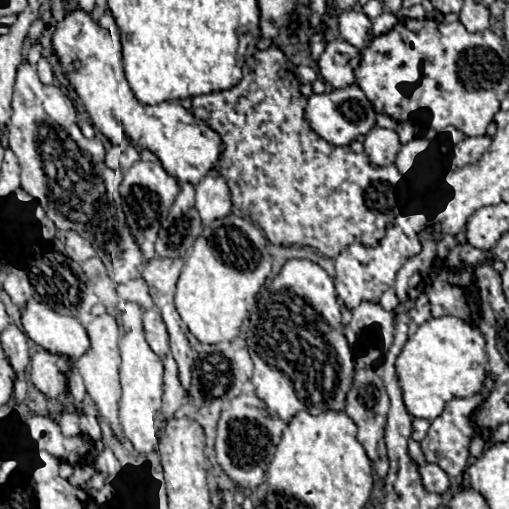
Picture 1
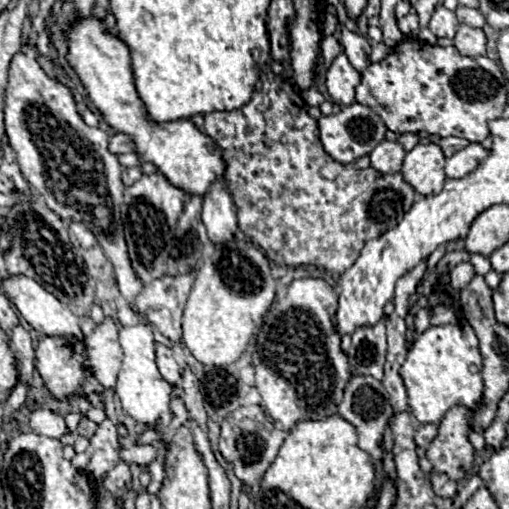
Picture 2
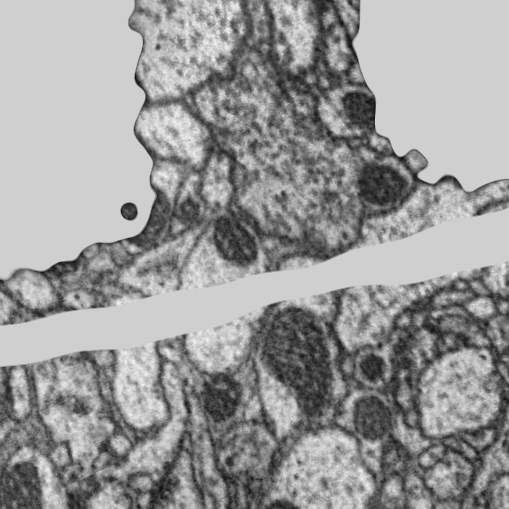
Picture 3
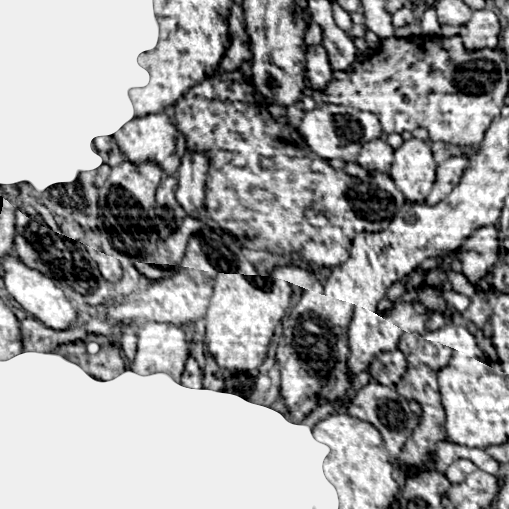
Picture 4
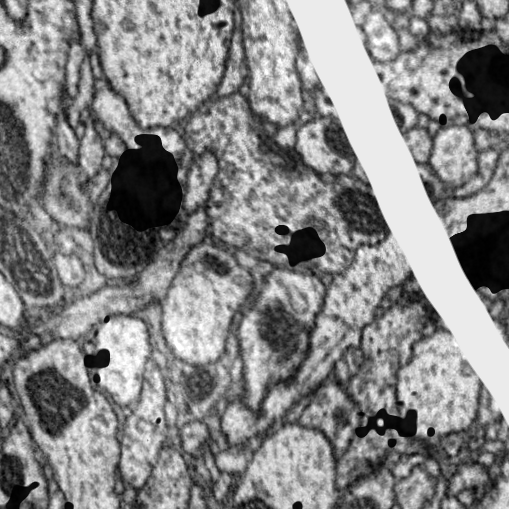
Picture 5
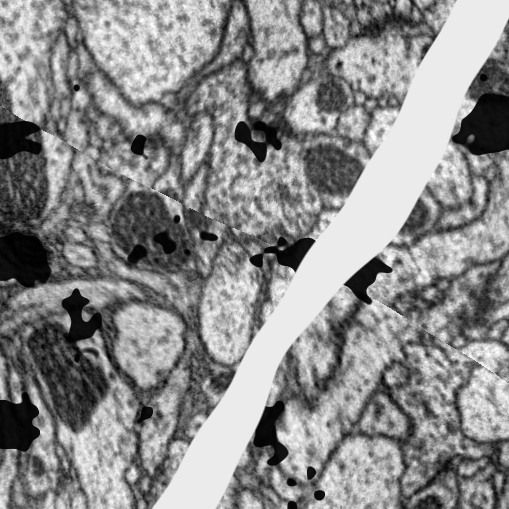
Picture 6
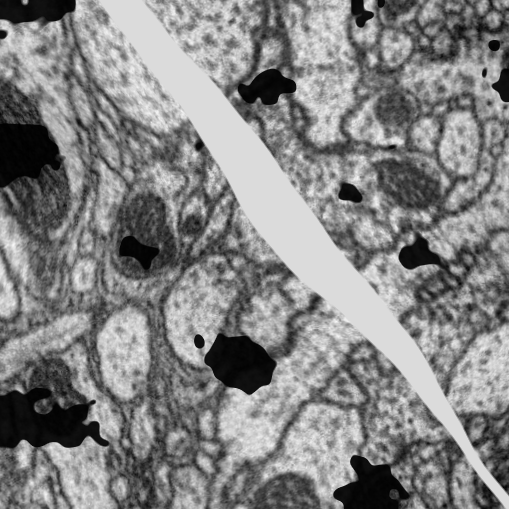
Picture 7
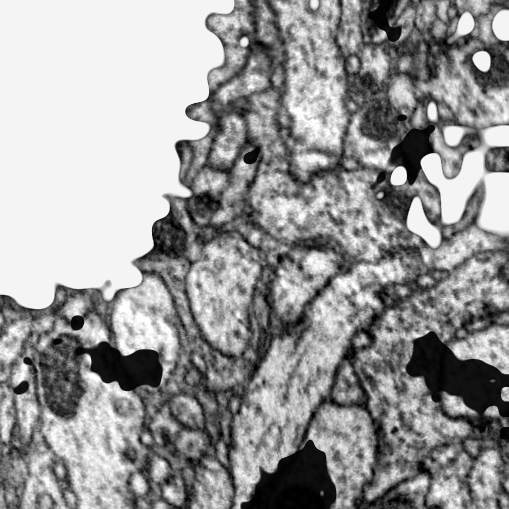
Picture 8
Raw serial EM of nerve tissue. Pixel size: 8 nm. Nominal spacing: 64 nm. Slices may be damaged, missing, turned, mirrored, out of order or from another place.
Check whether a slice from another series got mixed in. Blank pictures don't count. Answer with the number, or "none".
none

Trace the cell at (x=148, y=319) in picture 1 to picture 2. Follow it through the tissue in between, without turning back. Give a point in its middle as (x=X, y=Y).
(x=167, y=365)

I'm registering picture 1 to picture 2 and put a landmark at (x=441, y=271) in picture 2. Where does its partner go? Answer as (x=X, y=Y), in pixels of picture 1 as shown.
(x=449, y=265)

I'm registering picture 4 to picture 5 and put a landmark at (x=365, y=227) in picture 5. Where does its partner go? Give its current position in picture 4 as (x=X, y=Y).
(x=370, y=215)

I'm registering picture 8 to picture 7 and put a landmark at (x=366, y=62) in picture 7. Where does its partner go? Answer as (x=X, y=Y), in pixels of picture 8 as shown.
(x=351, y=72)

